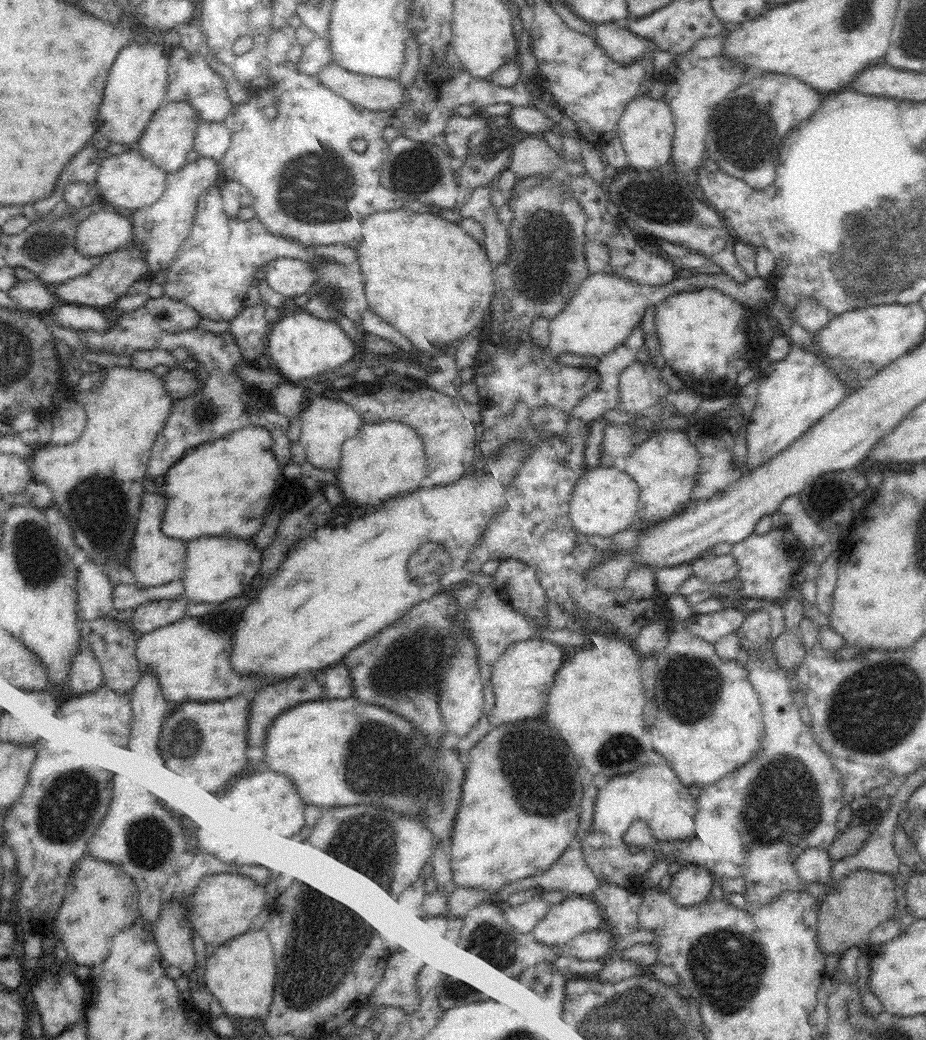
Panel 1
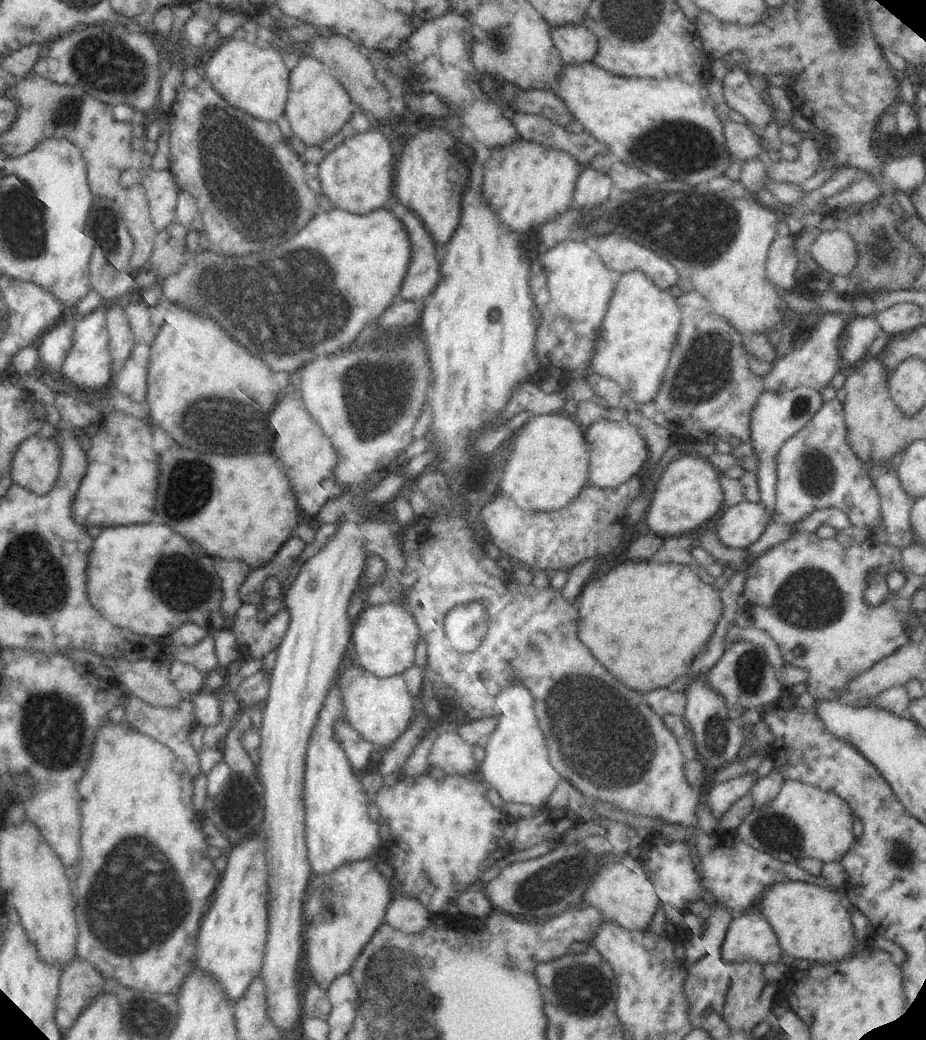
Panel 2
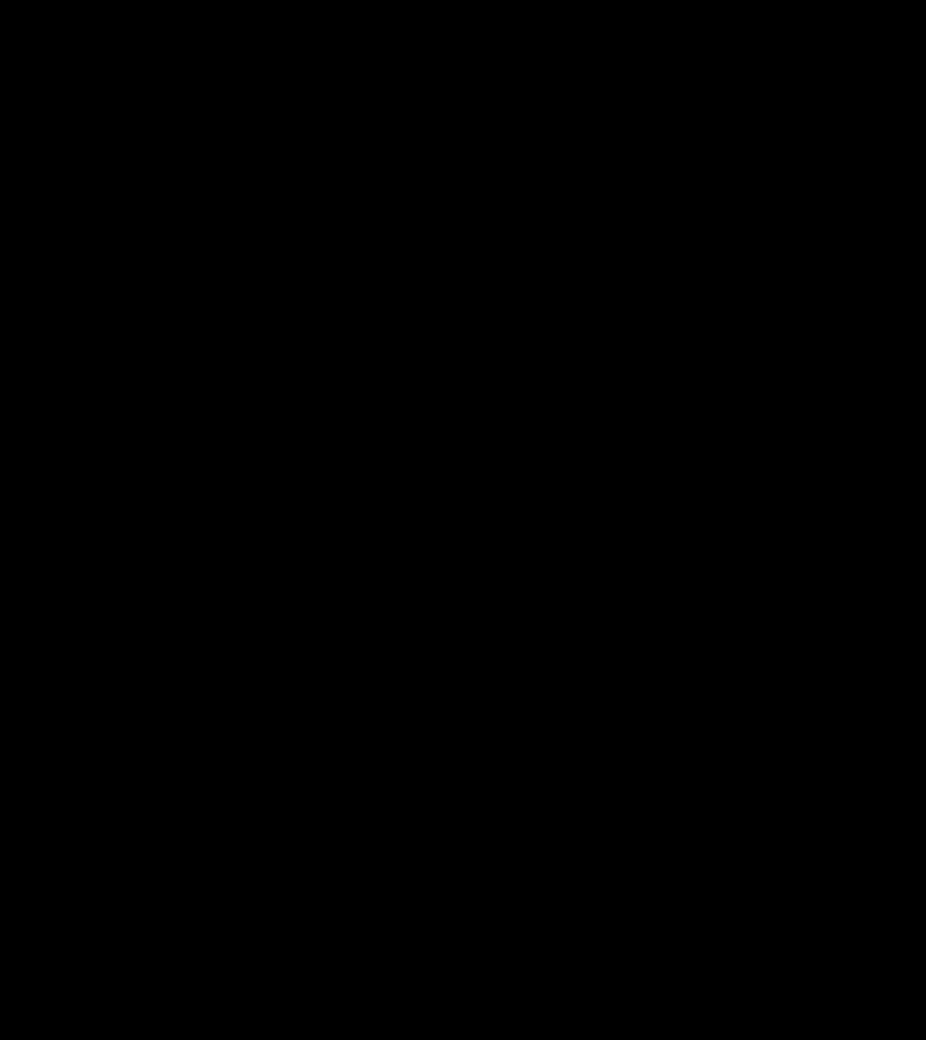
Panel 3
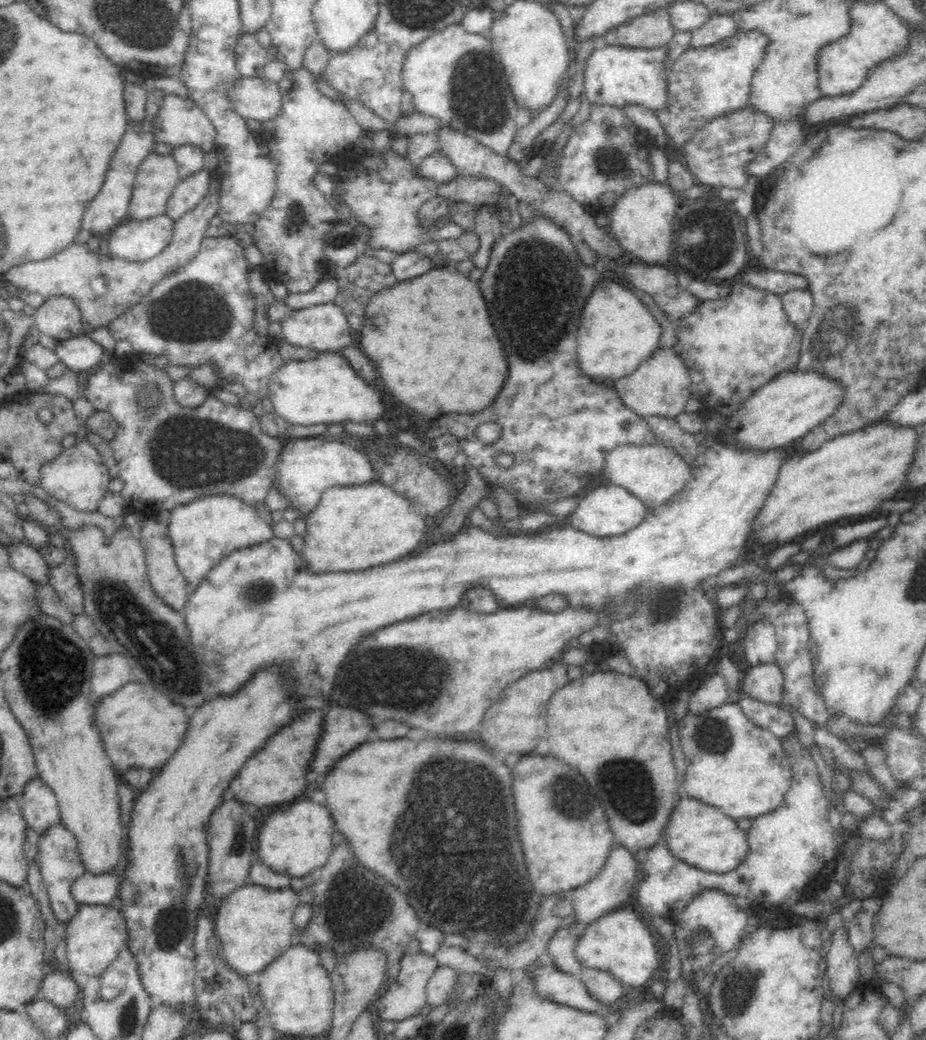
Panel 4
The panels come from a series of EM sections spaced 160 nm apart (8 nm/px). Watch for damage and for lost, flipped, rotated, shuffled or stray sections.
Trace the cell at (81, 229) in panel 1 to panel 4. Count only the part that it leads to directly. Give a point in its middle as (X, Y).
(60, 317)

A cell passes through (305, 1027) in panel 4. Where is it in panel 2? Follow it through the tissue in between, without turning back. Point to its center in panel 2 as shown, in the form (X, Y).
(254, 81)

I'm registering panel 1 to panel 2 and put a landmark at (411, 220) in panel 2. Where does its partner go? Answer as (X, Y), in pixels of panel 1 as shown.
(276, 737)

